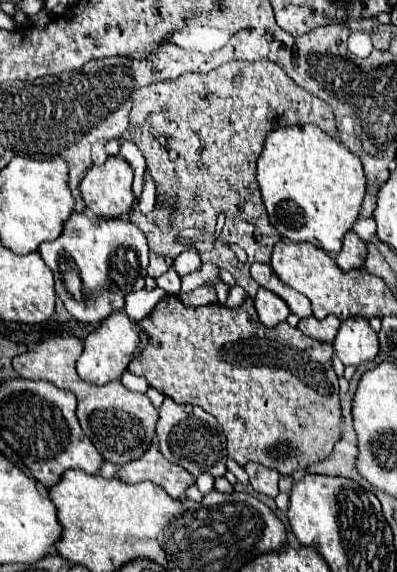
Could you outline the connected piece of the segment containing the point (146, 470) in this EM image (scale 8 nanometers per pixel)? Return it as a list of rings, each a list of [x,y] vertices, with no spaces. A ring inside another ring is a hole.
[[[155,440],[141,458],[137,458],[129,464],[123,464],[117,470],[117,480],[125,482],[125,484],[137,484],[137,482],[149,480],[149,482],[161,486],[175,500],[183,498],[185,490],[195,484],[193,474],[185,472],[185,468],[171,464],[169,460],[165,460],[161,456]]]

